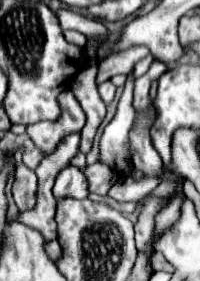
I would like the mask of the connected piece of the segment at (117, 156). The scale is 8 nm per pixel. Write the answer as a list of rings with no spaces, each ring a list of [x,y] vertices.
[[[126,79],[124,93],[118,103],[118,111],[114,119],[104,127],[104,133],[100,137],[98,161],[108,165],[120,177],[142,179],[144,173],[134,169],[134,165],[130,163],[130,153],[128,153],[128,136],[135,117],[135,111],[132,109],[132,87],[134,87],[134,81]]]

